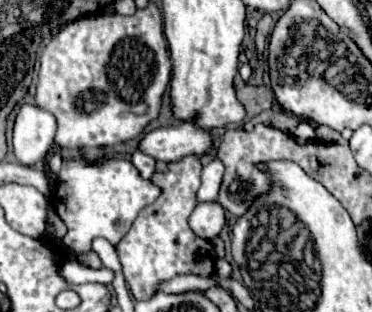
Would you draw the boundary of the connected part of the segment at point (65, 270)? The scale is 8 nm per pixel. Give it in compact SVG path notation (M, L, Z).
M64 261L60 265L60 275L70 283L70 285L80 285L80 283L102 283L110 285L114 279L114 273L110 269L90 269L80 265L78 261Z

